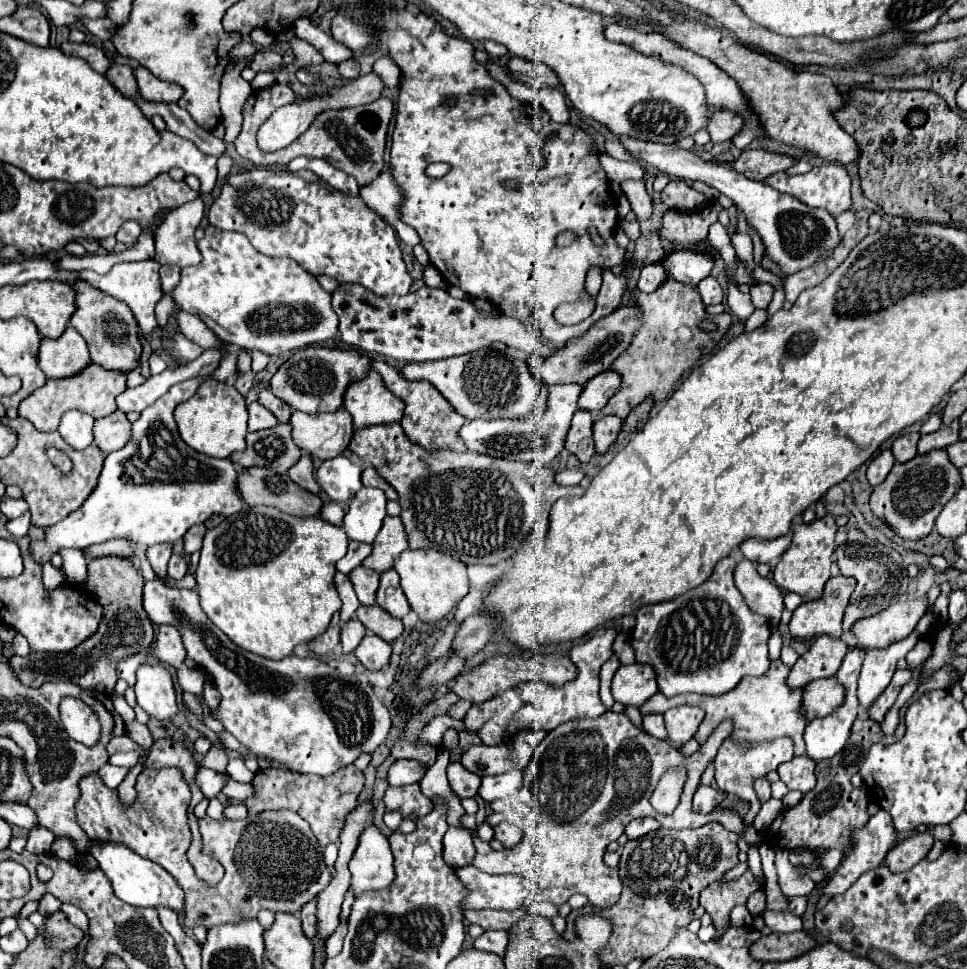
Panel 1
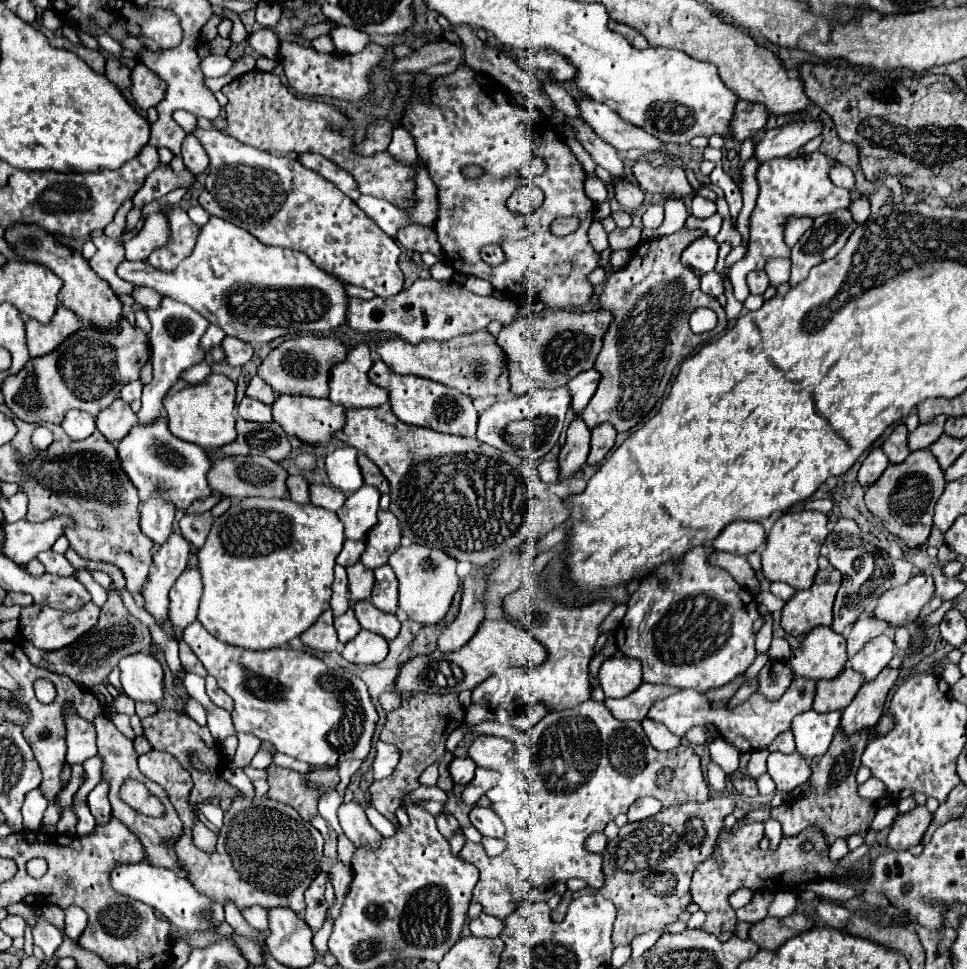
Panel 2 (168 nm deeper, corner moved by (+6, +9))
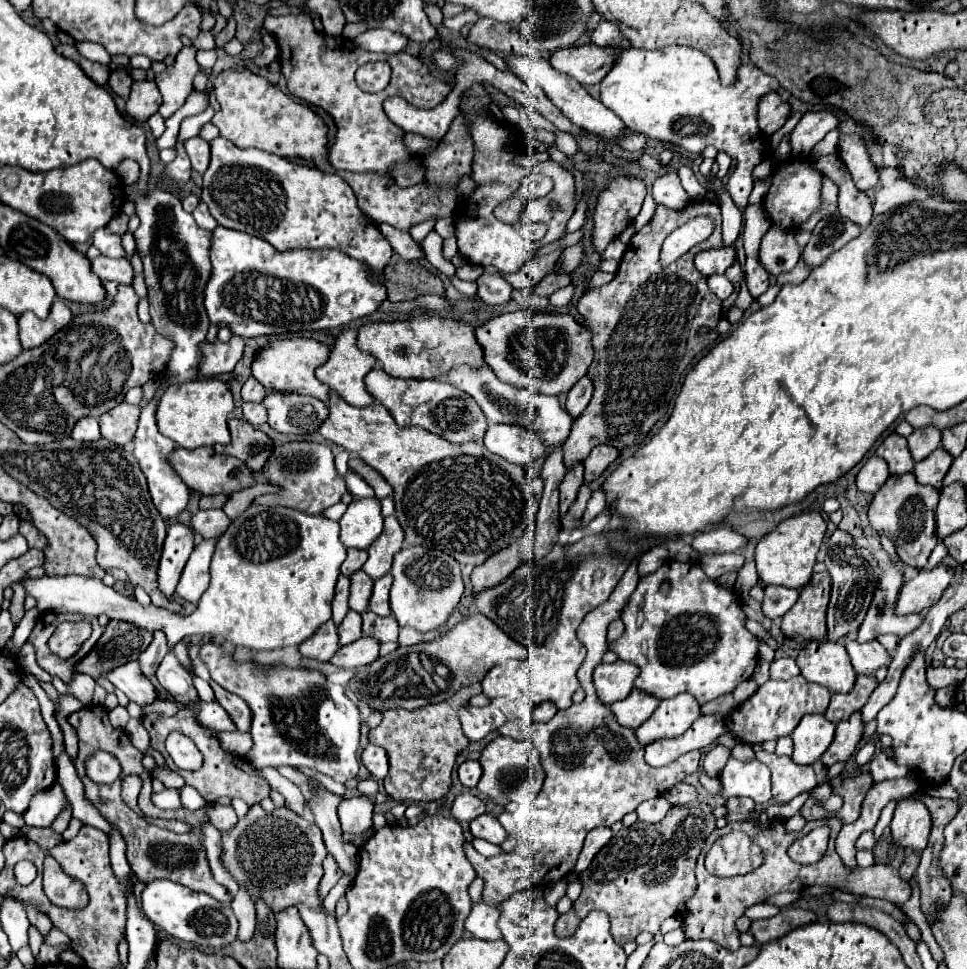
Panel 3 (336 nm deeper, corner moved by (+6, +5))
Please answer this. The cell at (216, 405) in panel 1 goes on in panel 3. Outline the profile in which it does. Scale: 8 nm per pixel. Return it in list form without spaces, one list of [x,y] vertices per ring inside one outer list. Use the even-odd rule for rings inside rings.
[[[219,378],[191,380],[191,382],[171,384],[163,390],[155,410],[155,422],[159,432],[171,438],[175,446],[193,450],[199,446],[231,442],[229,428],[227,428],[227,418],[231,410],[233,410],[233,396],[225,382],[221,382]]]

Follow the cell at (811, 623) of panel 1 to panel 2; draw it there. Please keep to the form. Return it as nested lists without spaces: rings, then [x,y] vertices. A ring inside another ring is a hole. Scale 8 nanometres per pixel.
[[[833,566],[819,570],[809,590],[799,590],[781,612],[781,626],[791,636],[803,636],[815,626],[831,626],[833,600],[841,586],[841,572]]]

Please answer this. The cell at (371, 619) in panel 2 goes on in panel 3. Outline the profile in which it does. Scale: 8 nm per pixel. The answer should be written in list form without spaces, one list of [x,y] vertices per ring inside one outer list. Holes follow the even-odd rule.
[[[367,610],[361,614],[361,618],[363,618],[363,636],[371,636],[371,638],[379,640],[381,644],[383,642],[397,642],[399,624],[393,616],[381,618],[375,612]]]

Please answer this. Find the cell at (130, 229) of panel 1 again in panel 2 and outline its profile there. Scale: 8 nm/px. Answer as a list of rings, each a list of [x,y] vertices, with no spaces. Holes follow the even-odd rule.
[[[161,164],[157,170],[153,170],[147,176],[143,188],[133,196],[133,208],[141,208],[147,202],[161,198],[163,194],[167,194],[175,188],[187,188],[193,184],[193,180],[195,180],[195,176],[189,170],[177,174],[171,170],[171,166]]]

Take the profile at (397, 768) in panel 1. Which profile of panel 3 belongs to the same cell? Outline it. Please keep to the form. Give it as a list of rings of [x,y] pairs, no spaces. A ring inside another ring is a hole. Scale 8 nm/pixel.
[[[369,744],[367,748],[363,748],[361,752],[361,764],[371,772],[373,778],[383,780],[387,776],[389,770],[389,760],[387,760],[387,752],[381,746]]]

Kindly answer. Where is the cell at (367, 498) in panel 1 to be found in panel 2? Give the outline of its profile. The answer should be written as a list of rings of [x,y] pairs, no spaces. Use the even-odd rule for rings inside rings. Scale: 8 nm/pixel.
[[[361,486],[353,492],[343,508],[337,512],[339,520],[345,524],[345,536],[351,540],[365,540],[367,532],[377,524],[379,510],[379,490],[375,486]]]

